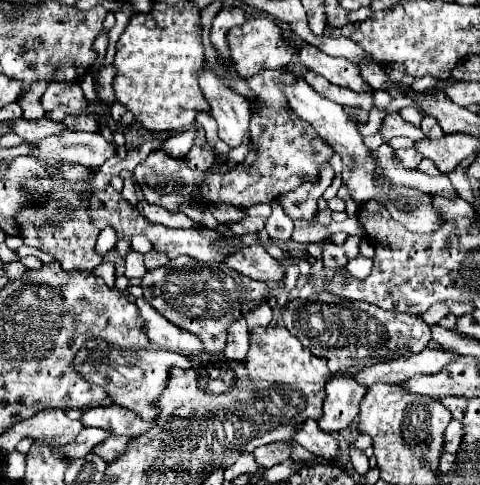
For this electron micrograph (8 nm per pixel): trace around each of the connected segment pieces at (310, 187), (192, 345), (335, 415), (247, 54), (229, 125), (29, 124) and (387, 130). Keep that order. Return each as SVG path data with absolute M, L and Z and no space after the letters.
M323 162L320 166L329 166L329 171L328 169L322 171L322 177L320 177L318 183L304 183L302 189L292 189L292 191L288 191L280 197L280 203L282 203L284 211L292 219L310 219L318 211L316 201L322 197L322 193L326 191L326 187L332 183L335 177L329 163Z
M142 297L136 299L136 305L138 305L140 315L144 319L144 331L148 333L150 341L158 349L176 351L176 353L186 355L186 357L198 355L204 351L204 345L200 343L200 339L196 339L196 335L172 325L156 309L152 309L146 299L142 299Z
M354 375L332 377L326 383L326 399L324 399L324 415L318 419L318 425L324 433L342 431L350 427L360 411L360 401L368 387L360 387Z
M252 17L244 25L230 29L226 43L230 47L232 67L242 79L250 79L264 69L282 69L294 57L292 43L282 35L282 29L272 21L272 17Z
M206 61L204 71L198 75L200 89L210 103L212 117L218 123L218 137L230 147L238 147L248 141L248 121L250 121L250 103L246 97L234 93L226 87L212 71L212 65Z
M14 119L14 131L20 135L26 143L42 141L48 135L62 135L66 131L66 125L50 119L40 119L40 121L28 121L28 119Z
M398 113L386 115L386 117L382 119L382 125L380 125L380 129L378 129L378 135L380 135L384 141L390 141L390 139L396 137L396 135L406 135L406 137L410 137L410 139L414 139L414 141L424 139L424 133L420 131L420 127L414 127L414 125L406 123Z

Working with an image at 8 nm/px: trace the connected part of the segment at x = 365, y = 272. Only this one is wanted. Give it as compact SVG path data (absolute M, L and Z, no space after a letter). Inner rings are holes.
M358 255L356 259L348 261L346 269L350 271L350 275L352 275L354 279L366 279L366 277L370 275L370 271L372 271L372 259L366 259L366 257Z

